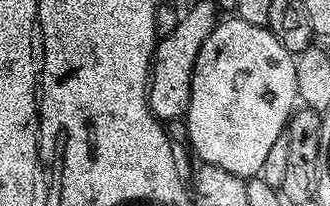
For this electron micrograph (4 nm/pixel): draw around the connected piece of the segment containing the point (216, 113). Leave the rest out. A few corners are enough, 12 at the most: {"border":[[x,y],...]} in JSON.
{"border":[[222,18],[183,120],[202,164],[260,172],[298,106],[294,52]]}

